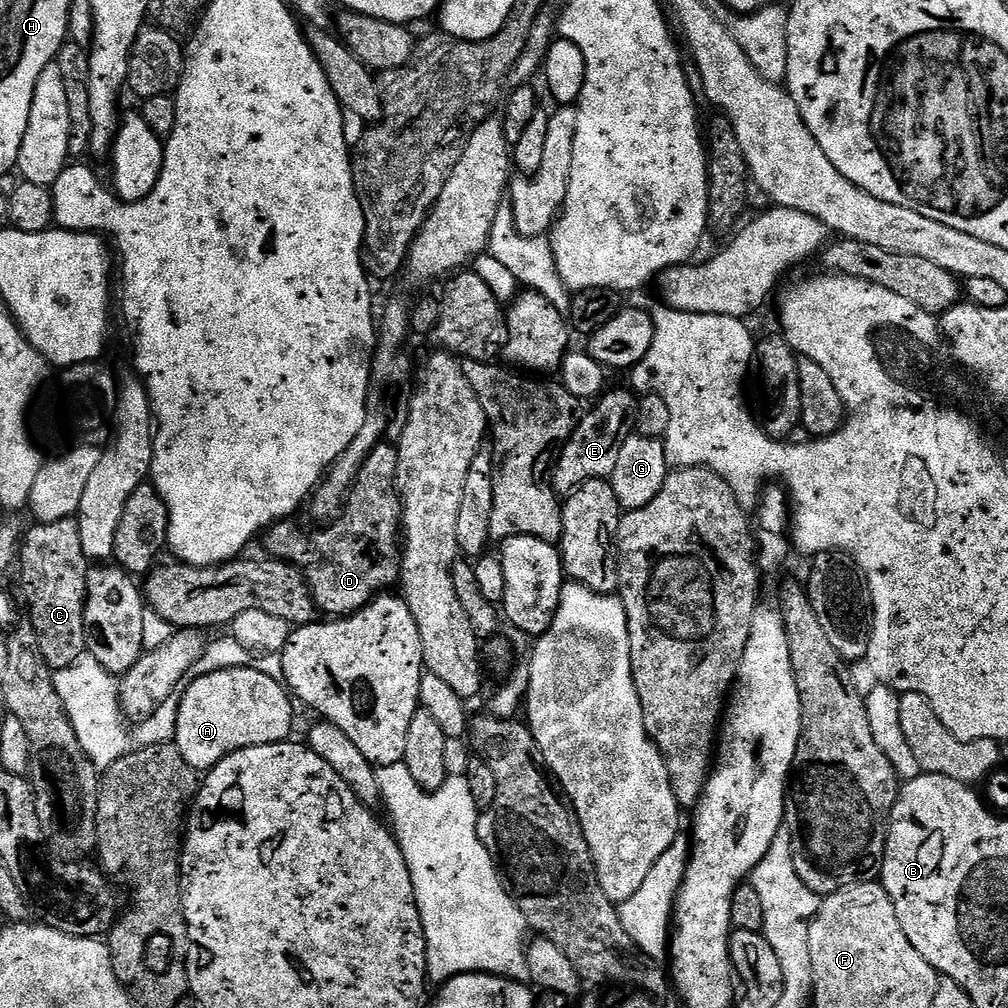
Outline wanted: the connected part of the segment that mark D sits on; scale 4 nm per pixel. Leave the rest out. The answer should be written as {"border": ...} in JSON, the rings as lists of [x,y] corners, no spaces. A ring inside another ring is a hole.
{"border":[[[382,442],[366,458],[358,478],[348,489],[348,498],[342,511],[327,526],[320,526],[317,532],[308,533],[299,528],[296,520],[289,518],[272,525],[263,537],[264,548],[269,557],[287,560],[300,569],[308,583],[310,594],[316,600],[316,607],[325,617],[343,618],[361,612],[377,596],[397,587],[400,578],[400,554],[402,551],[402,513],[400,492],[396,489],[399,447],[395,443]]]}

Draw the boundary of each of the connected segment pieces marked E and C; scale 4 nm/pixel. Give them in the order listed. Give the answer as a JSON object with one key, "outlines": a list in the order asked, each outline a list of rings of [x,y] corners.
{"outlines":[[[[624,388],[605,391],[591,405],[593,408],[589,412],[587,409],[577,420],[574,434],[564,443],[552,470],[552,487],[557,493],[571,494],[586,482],[608,480],[614,474],[622,442],[633,435],[636,426],[638,396],[635,391]]],[[[70,516],[58,522],[33,523],[18,550],[20,588],[28,603],[27,619],[38,634],[42,658],[53,670],[80,663],[88,647],[86,638],[86,602],[90,561],[82,550],[78,522]]]]}

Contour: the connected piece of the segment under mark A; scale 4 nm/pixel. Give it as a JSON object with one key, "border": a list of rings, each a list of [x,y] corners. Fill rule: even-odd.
{"border":[[[252,667],[223,668],[205,676],[196,676],[193,684],[189,683],[183,689],[184,696],[179,697],[180,705],[176,715],[176,735],[174,743],[177,750],[190,762],[197,773],[207,773],[222,758],[234,754],[250,746],[266,746],[267,744],[282,744],[289,739],[292,732],[293,697],[289,689],[281,681],[270,678]]]}

